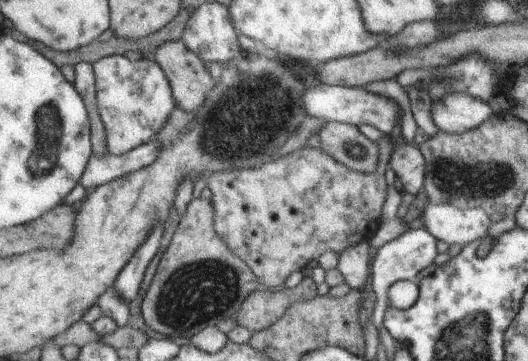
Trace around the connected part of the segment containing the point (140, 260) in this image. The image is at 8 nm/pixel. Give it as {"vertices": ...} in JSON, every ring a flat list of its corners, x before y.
{"vertices":[[159,222,159,224,155,224,151,234,143,240,142,246,135,251,133,258,126,263,121,274,114,280,113,290,117,292,117,296,123,302,129,302,139,294,139,286,141,286,145,268,147,268,147,264,149,264,149,260,153,258,155,252,159,250,159,240,163,236,161,232,163,232,163,226]]}

